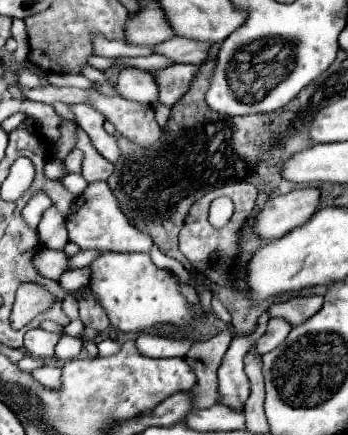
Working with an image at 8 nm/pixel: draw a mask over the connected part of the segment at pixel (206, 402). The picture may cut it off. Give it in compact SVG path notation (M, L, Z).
M231 324L213 336L207 342L197 342L185 356L197 374L197 384L191 390L195 394L197 408L211 408L221 402L221 394L217 392L217 368L221 366L221 358L229 348L233 338Z

